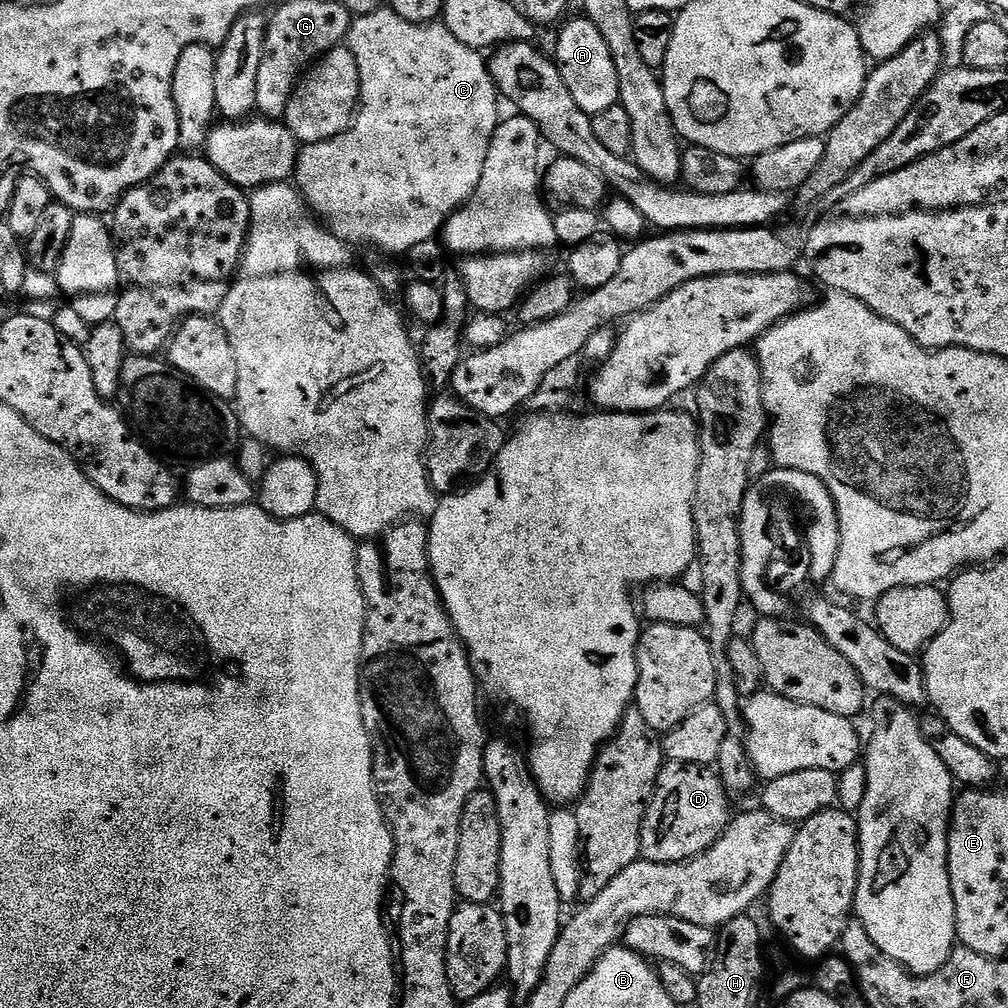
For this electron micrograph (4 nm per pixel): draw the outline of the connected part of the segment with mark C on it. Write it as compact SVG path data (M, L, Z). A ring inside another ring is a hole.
M391 7L379 8L365 16L356 16L352 21L352 29L348 31L346 46L354 54L354 62L358 62L360 75L360 99L352 125L340 136L333 140L305 144L299 149L296 157L295 187L304 197L309 209L326 225L328 231L334 233L339 240L349 246L360 244L373 244L384 252L400 252L407 254L414 246L421 242L435 240L441 235L447 220L460 208L468 203L474 194L478 182L482 178L482 166L486 166L486 154L490 150L490 142L494 138L496 125L502 119L500 113L501 97L492 80L492 70L487 59L480 54L464 54L460 56L462 47L458 38L450 32L443 23L433 22L427 24L411 24L406 18L398 18L398 14Z

